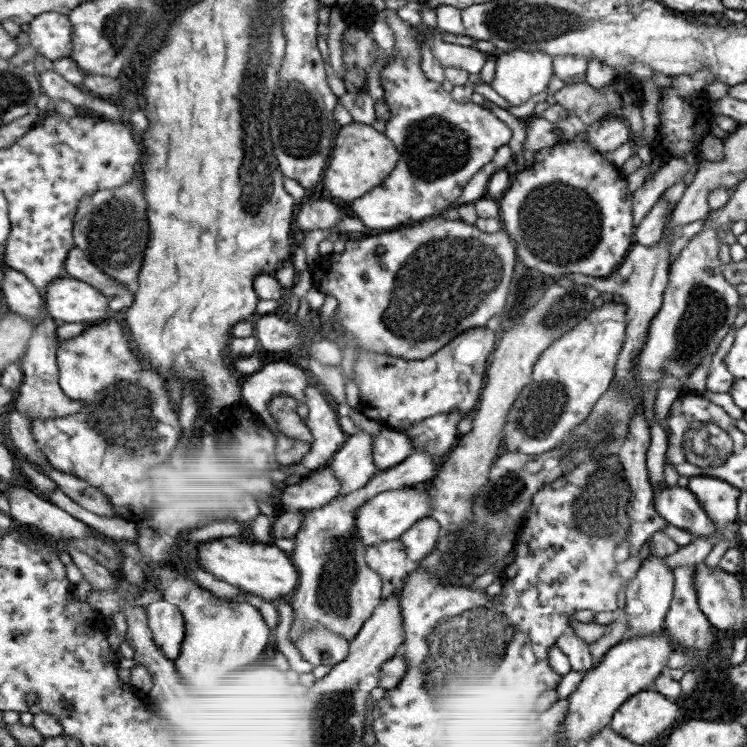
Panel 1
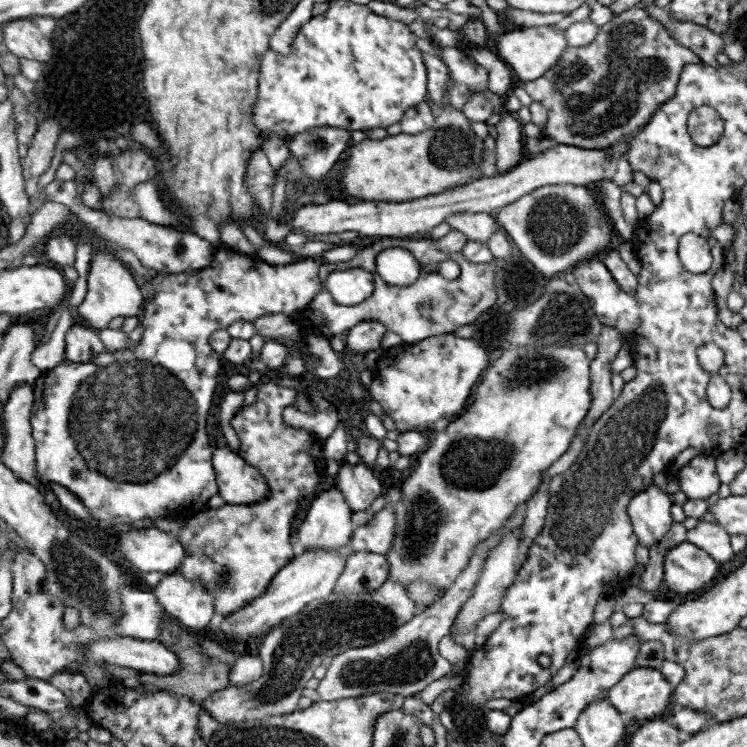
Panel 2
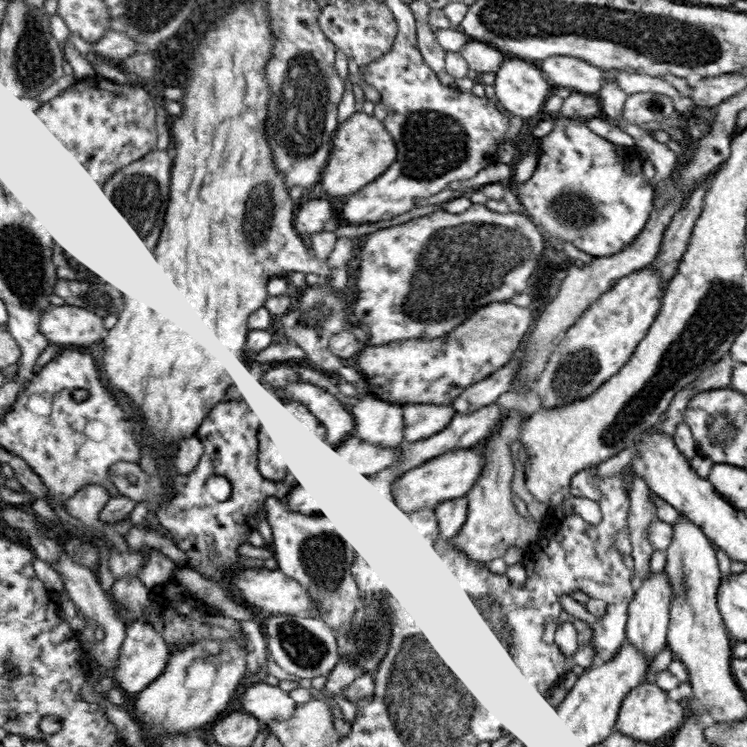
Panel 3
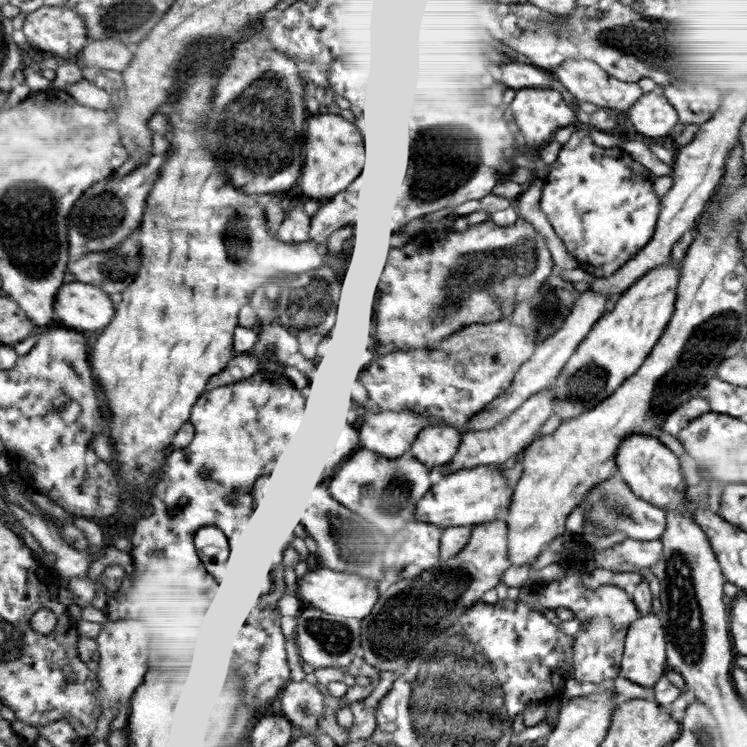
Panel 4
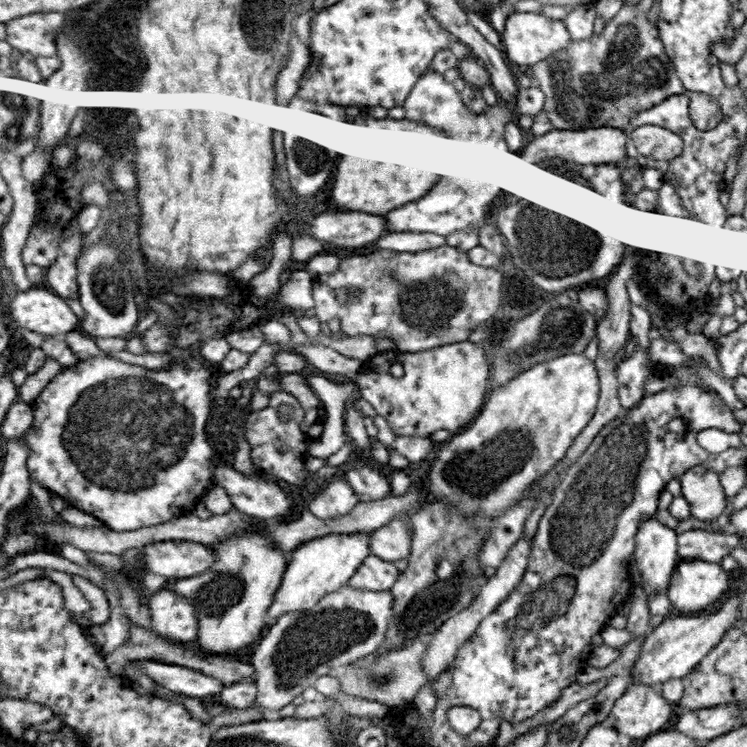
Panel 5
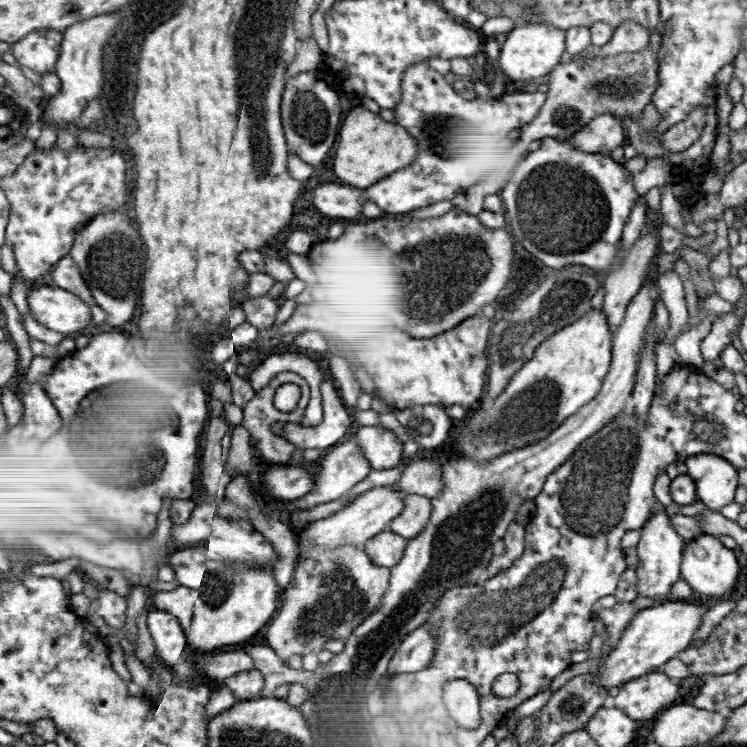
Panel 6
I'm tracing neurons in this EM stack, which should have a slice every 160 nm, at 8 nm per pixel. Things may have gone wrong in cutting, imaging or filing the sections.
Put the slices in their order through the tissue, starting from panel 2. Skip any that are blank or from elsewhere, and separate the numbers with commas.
2, 5, 6, 1, 3, 4

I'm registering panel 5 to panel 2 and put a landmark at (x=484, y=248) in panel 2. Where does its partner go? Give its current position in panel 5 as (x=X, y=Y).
(x=482, y=259)

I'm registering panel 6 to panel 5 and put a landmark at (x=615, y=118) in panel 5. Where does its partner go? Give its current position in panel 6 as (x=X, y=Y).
(x=614, y=118)

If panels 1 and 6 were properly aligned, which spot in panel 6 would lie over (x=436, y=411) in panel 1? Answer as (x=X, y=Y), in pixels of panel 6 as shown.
(x=438, y=396)

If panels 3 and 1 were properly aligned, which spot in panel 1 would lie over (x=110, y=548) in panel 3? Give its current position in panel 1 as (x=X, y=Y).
(x=124, y=535)

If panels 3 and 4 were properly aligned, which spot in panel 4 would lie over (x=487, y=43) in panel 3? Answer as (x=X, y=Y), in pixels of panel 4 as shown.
(x=511, y=54)

